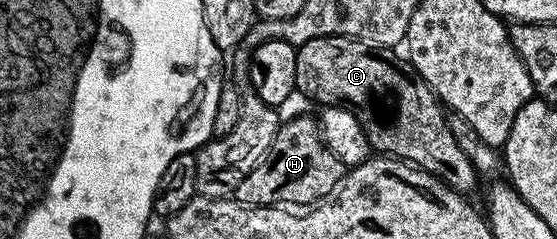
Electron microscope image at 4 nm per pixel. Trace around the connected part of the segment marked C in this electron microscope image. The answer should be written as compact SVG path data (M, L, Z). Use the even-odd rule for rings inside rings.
M342 34L308 40L308 44L297 47L297 52L294 81L297 93L315 98L316 101L322 102L323 107L339 106L352 112L352 116L356 116L356 120L364 128L371 147L379 155L400 158L420 167L421 170L427 170L463 196L469 195L469 190L480 181L479 173L474 170L468 156L452 136L447 111L434 95L430 85L414 71L405 57L397 58L393 49L375 46L366 40L345 38Z

